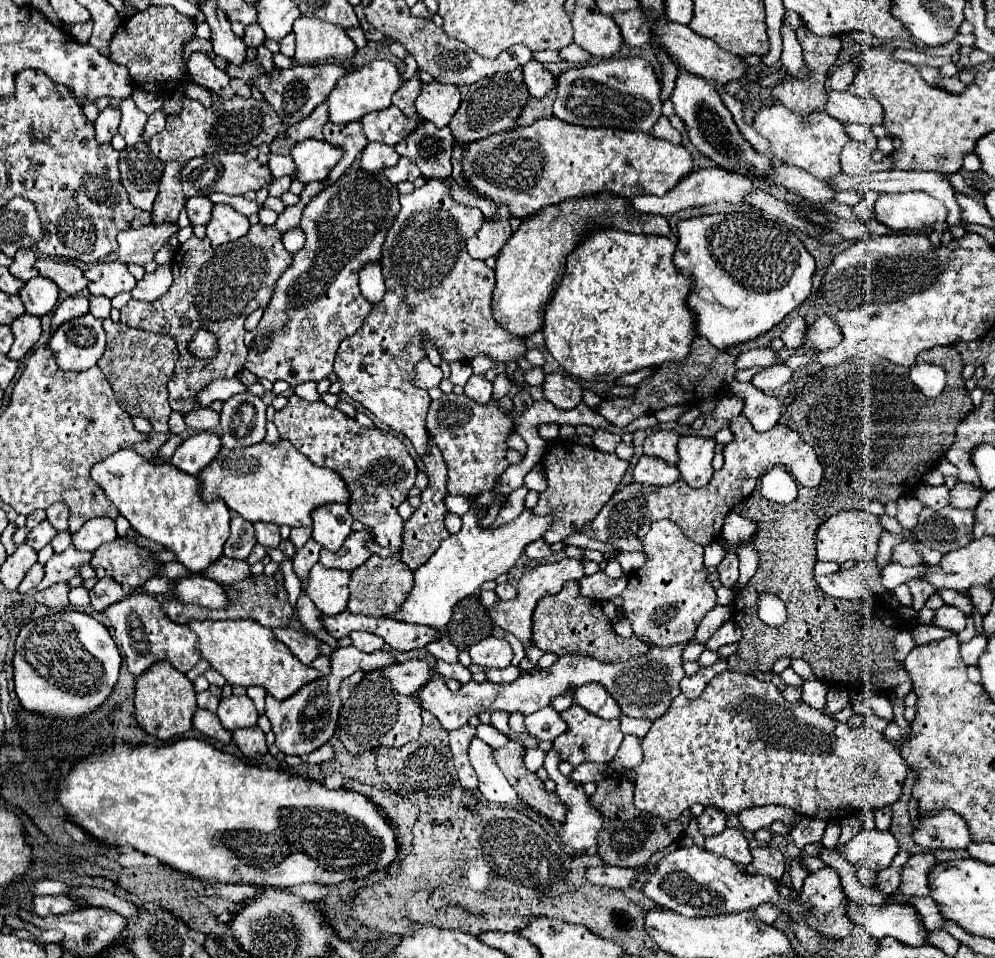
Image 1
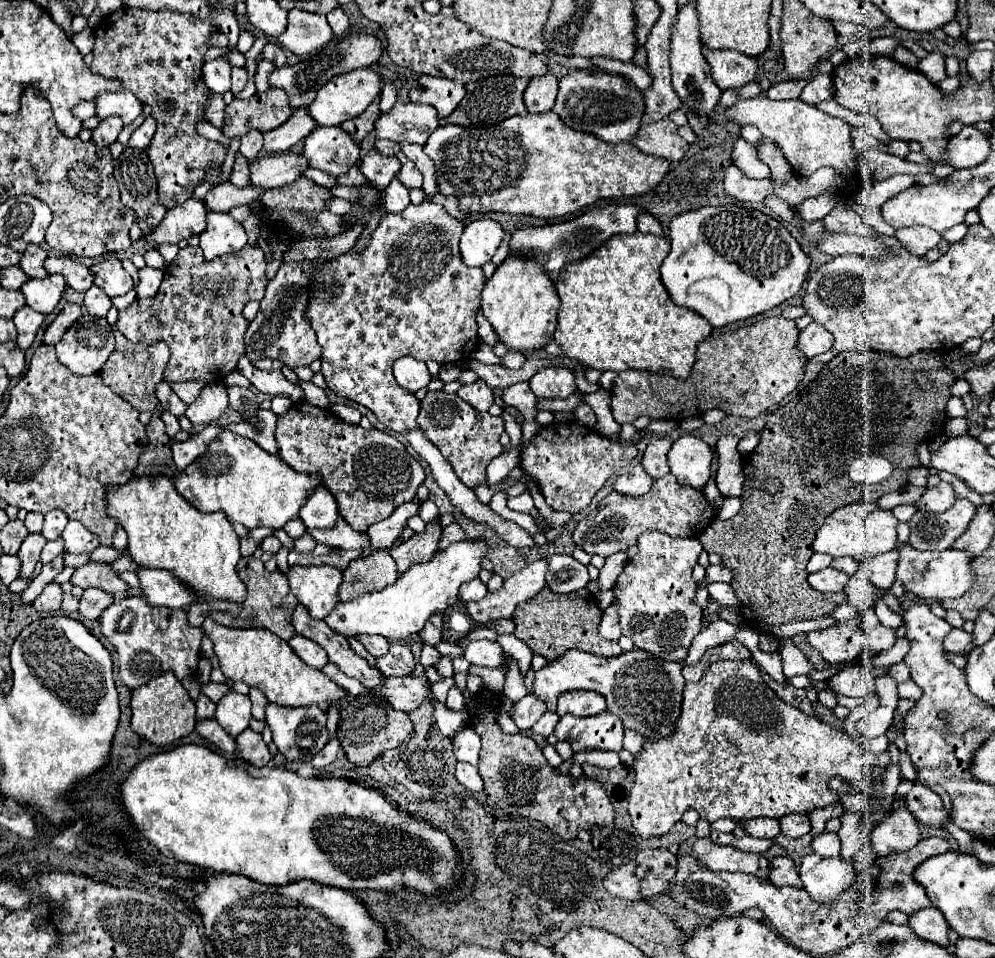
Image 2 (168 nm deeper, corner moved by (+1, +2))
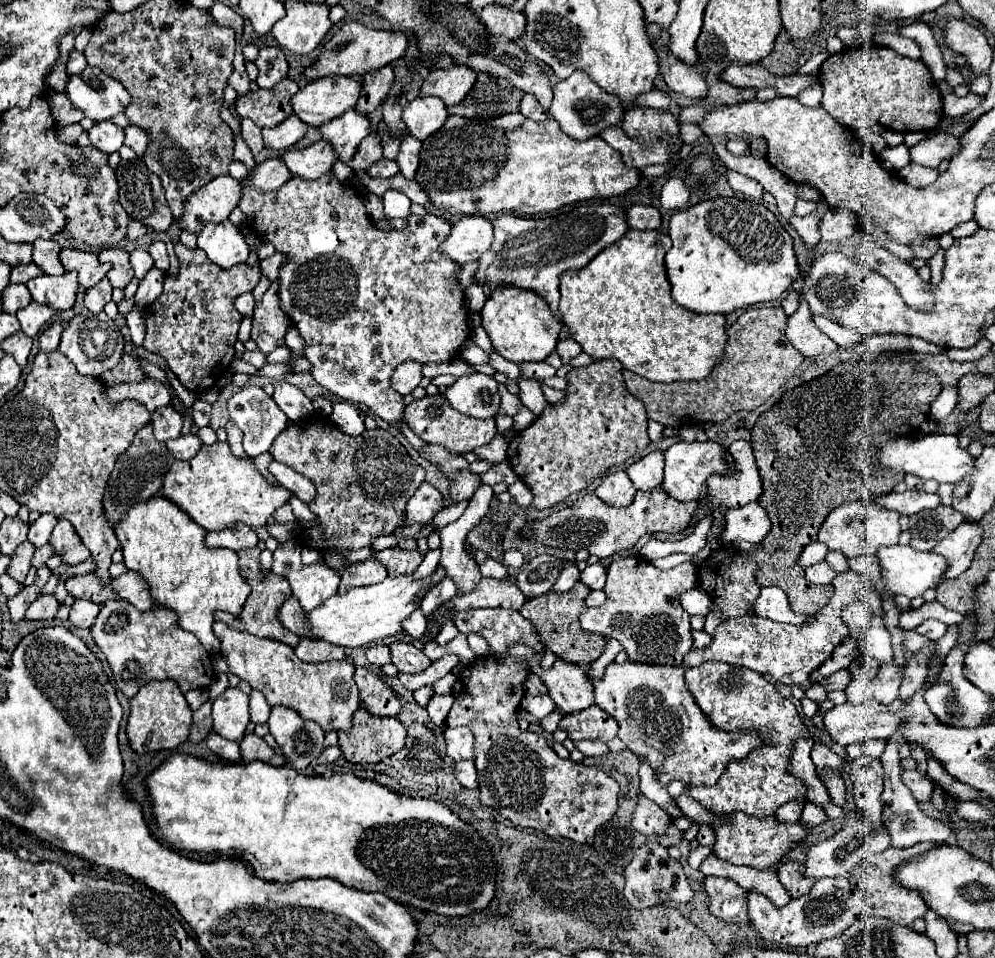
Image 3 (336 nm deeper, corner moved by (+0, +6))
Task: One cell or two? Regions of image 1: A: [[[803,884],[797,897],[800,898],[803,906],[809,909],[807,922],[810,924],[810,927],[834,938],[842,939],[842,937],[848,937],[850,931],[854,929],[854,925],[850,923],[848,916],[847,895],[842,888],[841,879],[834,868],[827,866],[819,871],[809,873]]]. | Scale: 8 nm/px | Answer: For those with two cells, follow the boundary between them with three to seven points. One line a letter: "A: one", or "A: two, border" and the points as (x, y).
A: one

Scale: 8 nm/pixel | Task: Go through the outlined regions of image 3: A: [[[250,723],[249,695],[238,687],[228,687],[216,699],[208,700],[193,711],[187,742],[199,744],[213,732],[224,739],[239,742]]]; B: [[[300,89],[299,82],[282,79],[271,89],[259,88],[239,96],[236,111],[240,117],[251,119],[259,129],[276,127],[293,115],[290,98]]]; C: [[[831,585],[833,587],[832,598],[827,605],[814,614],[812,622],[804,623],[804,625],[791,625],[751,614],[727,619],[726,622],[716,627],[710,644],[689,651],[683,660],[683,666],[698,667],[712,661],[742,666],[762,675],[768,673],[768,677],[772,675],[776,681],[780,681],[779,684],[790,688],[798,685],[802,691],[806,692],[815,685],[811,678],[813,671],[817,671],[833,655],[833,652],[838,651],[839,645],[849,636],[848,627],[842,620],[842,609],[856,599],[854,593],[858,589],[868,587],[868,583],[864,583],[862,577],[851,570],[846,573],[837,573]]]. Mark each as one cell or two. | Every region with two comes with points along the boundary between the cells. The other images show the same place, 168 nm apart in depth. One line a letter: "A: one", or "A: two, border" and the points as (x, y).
A: two, border (213, 701), (210, 711), (212, 731)
B: one
C: one

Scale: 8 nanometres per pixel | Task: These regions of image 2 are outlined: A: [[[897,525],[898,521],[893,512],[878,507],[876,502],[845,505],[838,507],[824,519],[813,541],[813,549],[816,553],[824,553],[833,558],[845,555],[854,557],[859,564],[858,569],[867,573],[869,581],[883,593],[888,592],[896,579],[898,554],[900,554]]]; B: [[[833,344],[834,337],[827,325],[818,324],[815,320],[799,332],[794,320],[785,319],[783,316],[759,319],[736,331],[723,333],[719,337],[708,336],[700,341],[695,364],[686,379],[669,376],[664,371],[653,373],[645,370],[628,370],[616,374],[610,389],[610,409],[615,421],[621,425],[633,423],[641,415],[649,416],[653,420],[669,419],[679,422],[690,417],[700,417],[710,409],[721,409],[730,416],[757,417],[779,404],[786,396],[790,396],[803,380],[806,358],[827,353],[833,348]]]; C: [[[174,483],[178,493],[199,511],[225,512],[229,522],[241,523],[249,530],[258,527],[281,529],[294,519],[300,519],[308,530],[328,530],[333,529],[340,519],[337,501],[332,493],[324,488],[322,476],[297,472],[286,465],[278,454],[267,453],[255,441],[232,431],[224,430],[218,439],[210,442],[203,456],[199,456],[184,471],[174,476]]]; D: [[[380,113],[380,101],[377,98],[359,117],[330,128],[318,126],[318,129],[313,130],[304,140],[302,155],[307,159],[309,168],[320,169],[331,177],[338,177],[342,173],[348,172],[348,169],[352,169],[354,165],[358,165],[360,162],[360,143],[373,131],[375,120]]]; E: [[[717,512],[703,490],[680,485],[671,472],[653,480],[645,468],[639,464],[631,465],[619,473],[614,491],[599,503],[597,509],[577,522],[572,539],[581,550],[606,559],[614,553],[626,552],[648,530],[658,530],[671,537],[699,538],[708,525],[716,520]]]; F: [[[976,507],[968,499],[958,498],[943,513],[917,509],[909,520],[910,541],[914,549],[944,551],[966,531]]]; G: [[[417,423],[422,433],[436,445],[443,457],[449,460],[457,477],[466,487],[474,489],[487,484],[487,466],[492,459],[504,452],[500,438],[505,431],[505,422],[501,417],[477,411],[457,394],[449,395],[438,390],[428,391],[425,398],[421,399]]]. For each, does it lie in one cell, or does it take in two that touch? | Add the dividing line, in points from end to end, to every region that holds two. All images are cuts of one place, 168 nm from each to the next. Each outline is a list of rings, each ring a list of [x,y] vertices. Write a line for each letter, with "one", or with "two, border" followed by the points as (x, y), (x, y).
A: two, border (898, 545), (878, 554), (858, 563)
B: two, border (799, 332), (795, 345), (806, 357)
C: two, border (323, 488), (319, 487), (300, 507), (298, 510), (300, 518)
D: two, border (337, 127), (343, 128), (359, 144)
E: two, border (656, 480), (647, 491), (640, 495), (626, 495), (623, 492), (614, 491)
F: one
G: one

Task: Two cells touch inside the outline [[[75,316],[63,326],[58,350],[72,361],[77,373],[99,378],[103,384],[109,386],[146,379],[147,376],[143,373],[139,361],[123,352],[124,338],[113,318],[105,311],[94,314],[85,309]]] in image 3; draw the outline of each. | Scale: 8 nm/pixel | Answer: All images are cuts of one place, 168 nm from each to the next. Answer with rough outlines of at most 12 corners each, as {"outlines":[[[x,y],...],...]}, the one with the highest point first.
{"outlines":[[[83,309],[63,326],[58,350],[77,373],[99,378],[125,344],[105,311]],[[123,352],[99,380],[112,386],[146,377],[139,361]]]}

